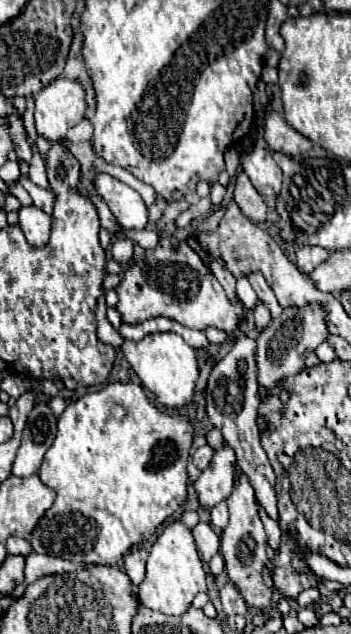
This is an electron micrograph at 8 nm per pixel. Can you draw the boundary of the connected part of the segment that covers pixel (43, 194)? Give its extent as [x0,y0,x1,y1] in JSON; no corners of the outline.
[19,175,55,215]

